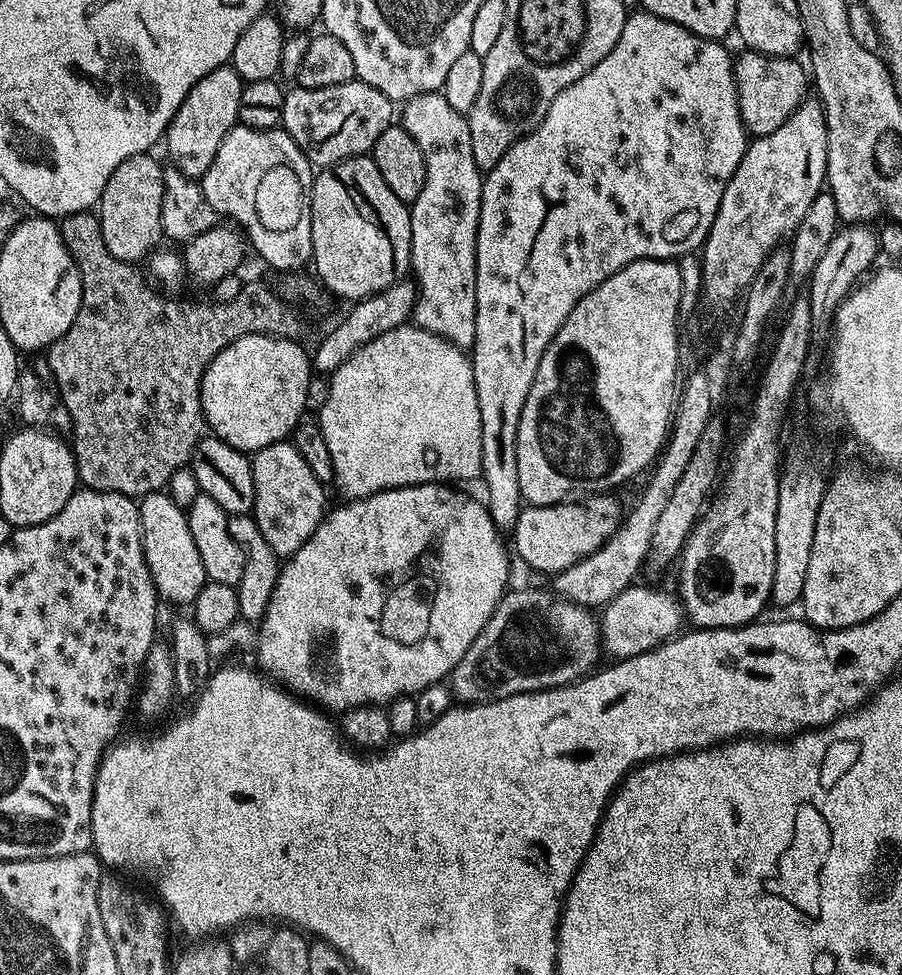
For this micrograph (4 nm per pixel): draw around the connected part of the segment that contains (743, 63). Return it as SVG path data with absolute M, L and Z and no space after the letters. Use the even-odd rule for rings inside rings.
M744 50L744 53L739 57L735 57L733 66L732 66L732 77L736 81L736 102L740 107L740 121L743 124L743 127L747 129L753 137L765 136L770 134L774 130L778 130L778 126L782 126L790 118L790 114L799 106L801 100L805 99L806 92L804 92L804 72L806 76L806 68L799 64L799 59L793 58L791 56L766 56L762 52L753 52L751 50Z

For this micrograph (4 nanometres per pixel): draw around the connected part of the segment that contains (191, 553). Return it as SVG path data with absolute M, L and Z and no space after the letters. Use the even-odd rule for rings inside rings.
M157 490L139 501L138 519L144 565L148 568L148 577L157 597L161 601L173 600L176 604L191 605L198 590L206 583L206 577L193 540L189 537L185 509L179 508L167 491Z

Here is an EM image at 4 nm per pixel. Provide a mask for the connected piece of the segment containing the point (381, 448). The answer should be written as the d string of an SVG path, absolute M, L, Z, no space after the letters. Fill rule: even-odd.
M407 322L396 329L386 330L372 341L366 342L356 352L350 354L341 365L331 373L332 381L328 384L328 393L324 396L324 405L320 408L318 423L324 445L328 451L330 480L340 487L340 492L348 500L360 500L364 496L373 496L385 488L408 488L412 484L408 476L436 476L441 482L464 482L464 468L472 468L472 460L482 460L482 418L472 420L472 395L478 400L474 370L469 353L449 340L428 332L425 328L416 327L415 323Z

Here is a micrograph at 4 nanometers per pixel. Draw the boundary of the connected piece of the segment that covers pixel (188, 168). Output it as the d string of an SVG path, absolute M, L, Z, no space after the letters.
M231 66L215 68L206 78L199 80L186 94L182 106L174 114L166 133L168 156L172 159L171 167L191 180L199 181L210 170L218 146L226 138L231 128L238 124L238 106L242 98L245 81Z

